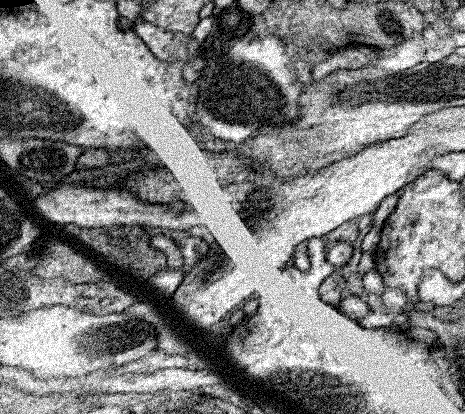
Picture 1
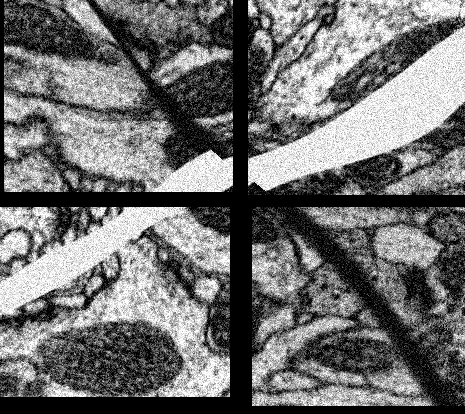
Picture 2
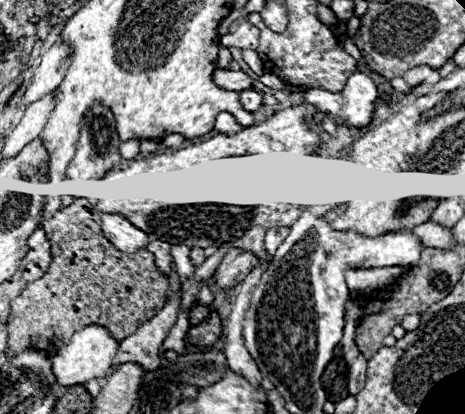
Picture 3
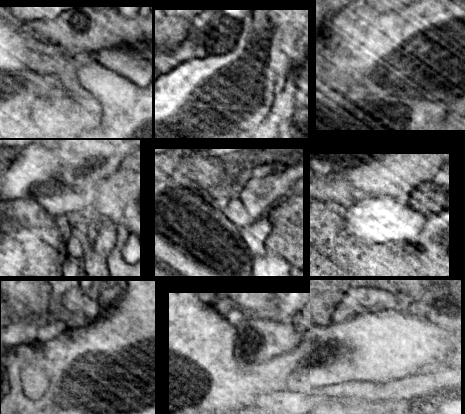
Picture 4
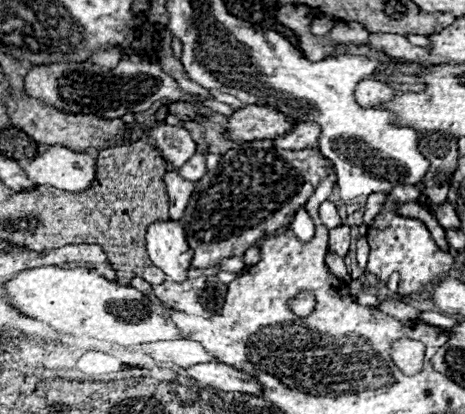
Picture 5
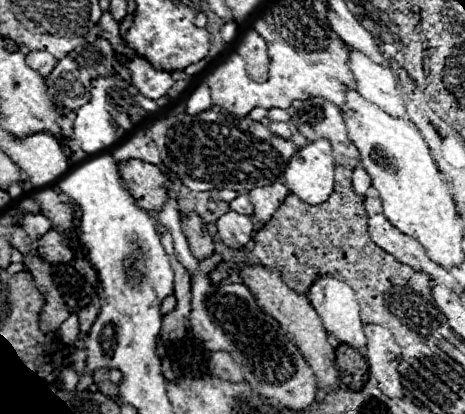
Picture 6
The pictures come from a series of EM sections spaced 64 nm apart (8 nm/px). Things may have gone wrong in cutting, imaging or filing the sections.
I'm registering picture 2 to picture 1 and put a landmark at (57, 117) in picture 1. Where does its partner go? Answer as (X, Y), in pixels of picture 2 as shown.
(352, 85)

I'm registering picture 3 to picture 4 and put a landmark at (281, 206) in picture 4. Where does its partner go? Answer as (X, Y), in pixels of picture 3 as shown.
(166, 290)

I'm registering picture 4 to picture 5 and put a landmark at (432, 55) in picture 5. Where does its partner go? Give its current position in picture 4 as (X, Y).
(38, 65)

